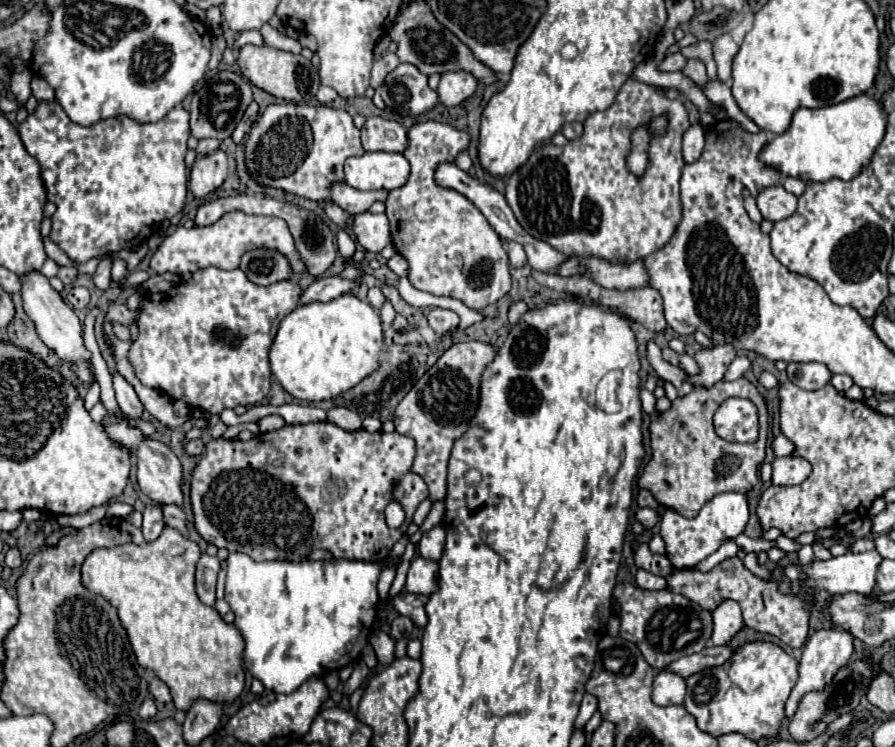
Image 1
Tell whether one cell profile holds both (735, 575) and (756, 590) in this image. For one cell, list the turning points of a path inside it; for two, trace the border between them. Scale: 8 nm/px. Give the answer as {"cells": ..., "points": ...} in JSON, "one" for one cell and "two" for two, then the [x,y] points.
{"cells":"one","points":[[745,575]]}

